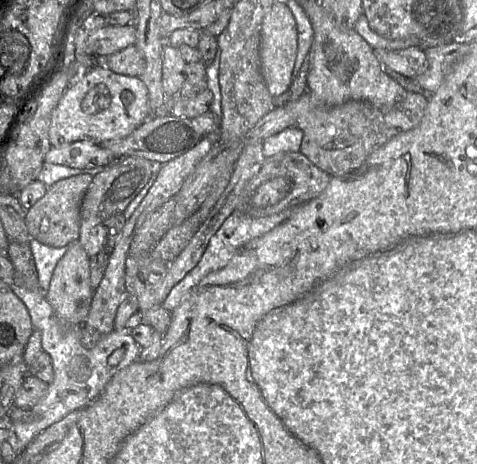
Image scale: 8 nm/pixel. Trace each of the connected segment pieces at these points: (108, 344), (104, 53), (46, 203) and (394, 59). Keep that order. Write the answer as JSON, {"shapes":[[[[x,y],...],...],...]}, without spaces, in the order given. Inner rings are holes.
{"shapes":[[[[16,280],[7,283],[26,305],[33,328],[41,332],[42,348],[50,355],[54,370],[54,379],[49,384],[46,394],[31,408],[32,419],[11,423],[11,431],[16,434],[22,447],[26,448],[43,430],[60,421],[71,411],[82,409],[94,401],[118,371],[138,361],[142,348],[128,330],[113,330],[101,335],[94,347],[87,348],[81,342],[84,324],[64,323],[56,315],[40,288],[31,290]],[[117,349],[124,349],[124,355],[117,365],[109,365],[108,358]]],[[[134,24],[107,25],[91,34],[88,39],[88,53],[97,58],[106,58],[130,45],[135,45],[135,42],[136,26]]],[[[80,174],[61,179],[47,188],[46,194],[26,211],[25,221],[31,239],[51,247],[68,246],[79,238],[81,202],[93,179]]],[[[410,46],[401,50],[374,50],[379,62],[403,76],[415,79],[427,67],[427,58],[421,47]]]]}

